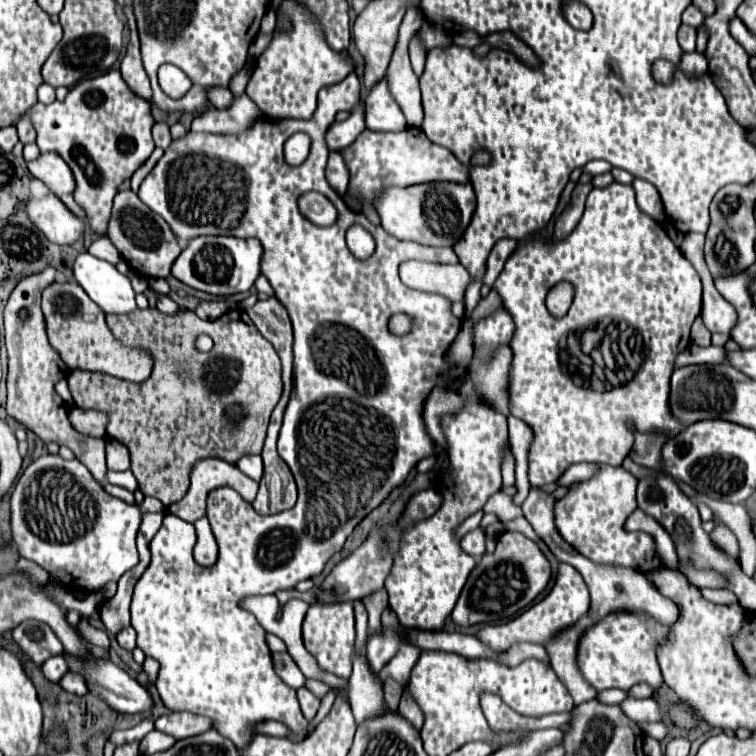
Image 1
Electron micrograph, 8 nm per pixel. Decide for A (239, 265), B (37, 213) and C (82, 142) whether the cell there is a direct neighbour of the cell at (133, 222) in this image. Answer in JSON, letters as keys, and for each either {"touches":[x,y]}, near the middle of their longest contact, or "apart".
{"A":{"touches":[174,261]},"B":"apart","C":{"touches":[111,213]}}

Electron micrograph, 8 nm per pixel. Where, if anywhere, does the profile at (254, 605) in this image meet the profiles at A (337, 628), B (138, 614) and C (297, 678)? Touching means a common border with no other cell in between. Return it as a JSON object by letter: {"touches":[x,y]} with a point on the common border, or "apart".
{"A":{"touches":[313,654]},"B":{"touches":[253,614]},"C":{"touches":[296,664]}}

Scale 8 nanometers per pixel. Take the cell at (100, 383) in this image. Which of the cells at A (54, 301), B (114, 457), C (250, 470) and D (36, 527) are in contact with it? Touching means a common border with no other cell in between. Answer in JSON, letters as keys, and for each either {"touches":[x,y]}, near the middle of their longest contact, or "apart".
{"A":{"touches":[120,377]},"B":{"touches":[124,446]},"C":{"touches":[246,454]},"D":{"touches":[157,499]}}

